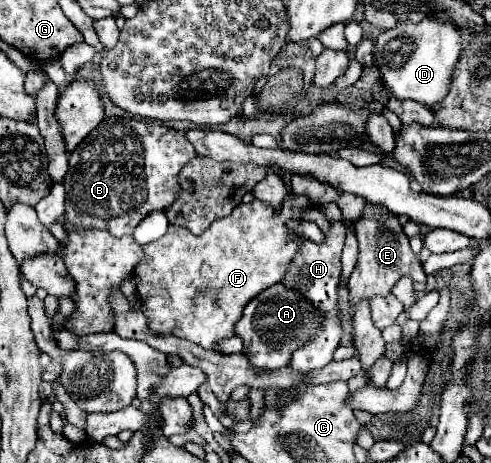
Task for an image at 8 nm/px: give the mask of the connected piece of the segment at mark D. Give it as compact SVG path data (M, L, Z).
M426 17L420 23L404 21L390 31L382 31L374 45L374 59L386 87L394 91L398 99L414 99L432 107L446 97L460 51L458 27L450 21Z

